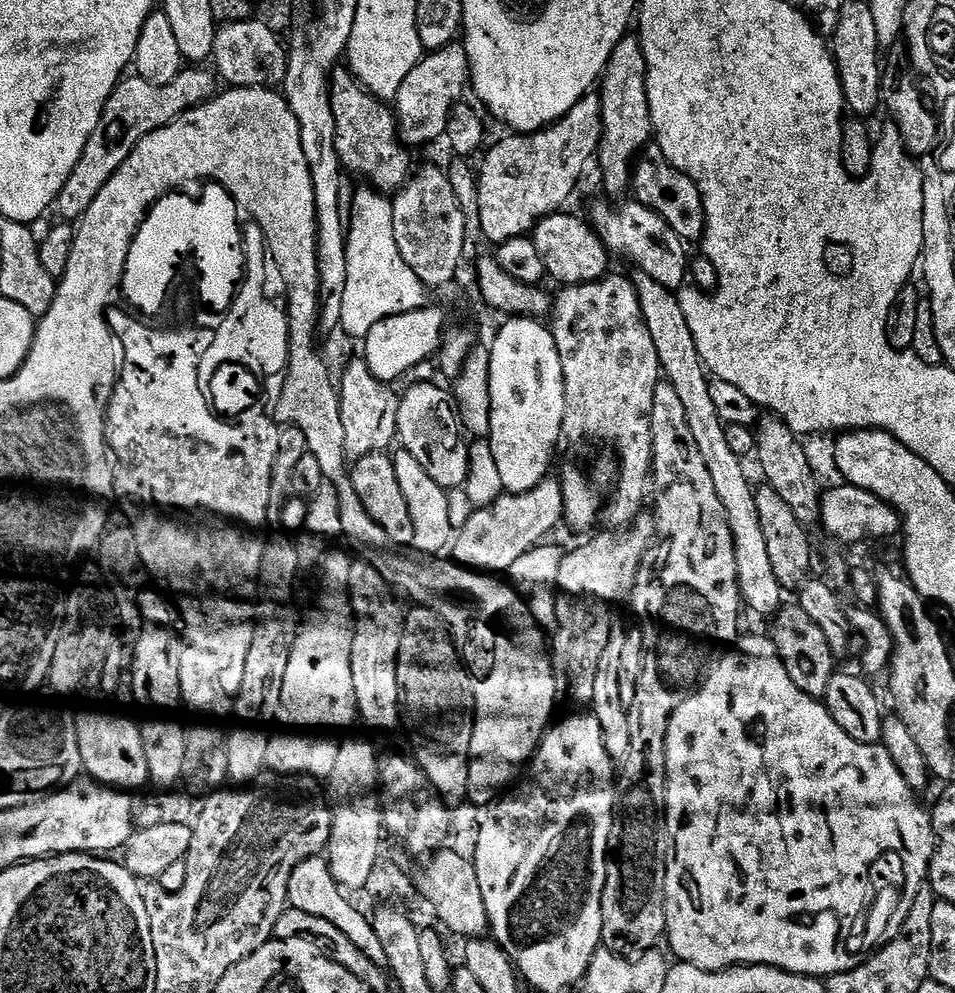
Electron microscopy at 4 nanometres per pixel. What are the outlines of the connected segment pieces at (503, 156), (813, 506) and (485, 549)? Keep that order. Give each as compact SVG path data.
M589 94L555 124L539 132L508 134L492 149L489 147L483 153L484 161L478 164L477 182L479 217L485 241L499 246L510 238L528 236L538 221L561 211L571 198L584 167L591 160L593 163L603 133L604 110L600 97Z
M764 414L759 417L754 428L756 448L754 460L760 463L764 471L766 484L778 492L779 497L790 506L794 517L805 526L820 524L820 501L822 488L816 485L816 476L812 473L812 464L808 461L808 452L803 448L801 437L786 426L779 416Z
M545 478L534 490L499 496L490 506L477 508L471 514L473 516L461 528L459 525L450 548L455 563L481 574L504 574L522 554L551 537L548 535L556 527L561 527L564 518L562 486L559 479Z

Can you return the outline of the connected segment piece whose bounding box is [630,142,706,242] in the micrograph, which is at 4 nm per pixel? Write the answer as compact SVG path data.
M649 143L632 169L631 191L636 191L635 199L654 210L685 242L703 241L706 230L706 214L702 194L695 182L682 170L669 164L662 150L654 143Z

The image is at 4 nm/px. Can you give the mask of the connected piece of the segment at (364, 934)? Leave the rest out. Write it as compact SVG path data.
M323 855L302 862L294 870L294 874L290 874L288 903L305 914L326 919L331 925L342 930L343 934L346 934L346 938L350 938L350 942L354 942L354 946L358 946L358 950L362 950L362 954L366 954L366 958L370 958L378 965L387 965L382 942L378 942L378 934L374 934L372 921L354 910L345 889L341 888L336 883L336 879L332 877L332 872L328 869L328 861Z

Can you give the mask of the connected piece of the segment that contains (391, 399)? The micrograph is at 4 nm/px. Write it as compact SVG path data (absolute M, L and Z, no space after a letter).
M355 358L350 361L344 376L338 380L338 395L340 398L340 425L346 430L346 450L349 457L359 458L371 452L383 452L391 449L393 442L397 439L396 427L398 426L398 406L400 396L395 392L395 387L389 386L385 381L380 380L368 368L368 363L362 358Z

